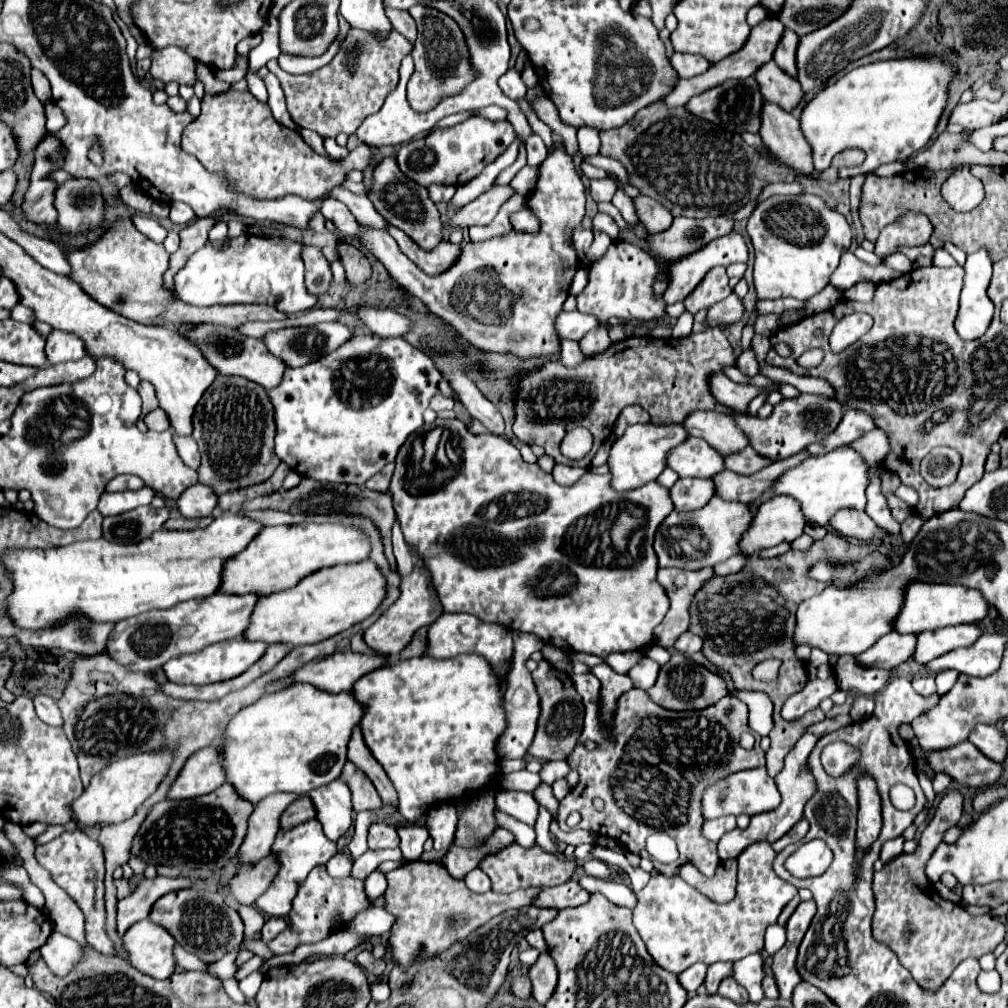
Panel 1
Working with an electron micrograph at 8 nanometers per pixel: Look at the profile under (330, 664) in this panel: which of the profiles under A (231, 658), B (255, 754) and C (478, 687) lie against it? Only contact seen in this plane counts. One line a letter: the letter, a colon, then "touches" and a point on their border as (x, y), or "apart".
A: apart
B: touches (313, 687)
C: touches (366, 673)

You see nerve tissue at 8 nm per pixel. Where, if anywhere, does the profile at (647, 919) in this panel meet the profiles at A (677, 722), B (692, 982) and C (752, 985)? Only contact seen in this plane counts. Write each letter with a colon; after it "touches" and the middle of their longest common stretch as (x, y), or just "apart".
A: touches (666, 875)
B: touches (692, 965)
C: touches (746, 955)

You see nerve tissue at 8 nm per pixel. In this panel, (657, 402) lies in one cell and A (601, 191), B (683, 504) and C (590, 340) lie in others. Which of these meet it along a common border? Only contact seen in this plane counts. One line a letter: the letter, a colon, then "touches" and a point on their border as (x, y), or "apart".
A: apart
B: apart
C: touches (600, 352)

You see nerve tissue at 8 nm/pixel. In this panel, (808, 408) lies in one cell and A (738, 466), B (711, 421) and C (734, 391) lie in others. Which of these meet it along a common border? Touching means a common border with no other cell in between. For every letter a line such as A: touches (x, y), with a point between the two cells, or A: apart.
A: touches (759, 454)
B: touches (735, 423)
C: touches (730, 408)

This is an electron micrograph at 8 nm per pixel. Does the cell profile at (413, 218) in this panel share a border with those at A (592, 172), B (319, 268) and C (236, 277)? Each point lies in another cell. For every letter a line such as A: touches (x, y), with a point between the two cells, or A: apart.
A: apart
B: apart
C: apart

